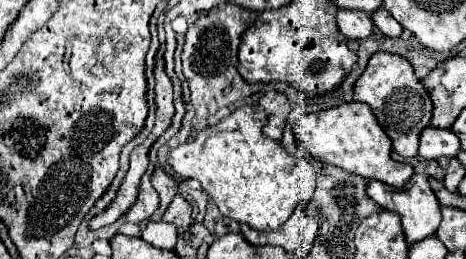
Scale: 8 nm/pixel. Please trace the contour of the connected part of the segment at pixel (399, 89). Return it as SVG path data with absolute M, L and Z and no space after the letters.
M378 52L372 56L360 80L354 84L354 100L366 102L372 108L378 124L390 136L392 146L400 156L410 158L418 154L418 136L430 124L432 100L426 86L416 78L414 68L406 58L390 52Z

